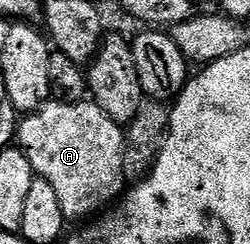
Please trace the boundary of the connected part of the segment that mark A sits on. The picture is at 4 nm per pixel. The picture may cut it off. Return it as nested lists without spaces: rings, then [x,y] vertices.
[[[51,100],[35,113],[21,118],[16,141],[28,155],[28,163],[32,163],[35,174],[56,187],[67,222],[74,223],[93,213],[101,214],[101,209],[105,205],[113,206],[127,188],[123,126],[108,119],[98,105],[65,105],[62,101]]]

